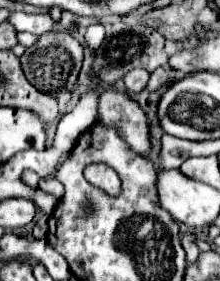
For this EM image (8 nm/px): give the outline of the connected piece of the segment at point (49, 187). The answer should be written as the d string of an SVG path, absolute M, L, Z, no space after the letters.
M41 178L38 186L47 193L54 195L57 199L61 199L64 195L64 186L59 181L48 178Z

